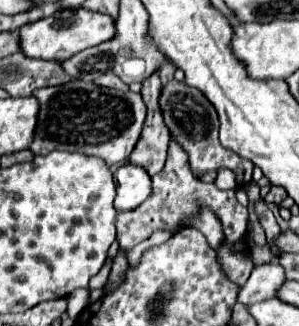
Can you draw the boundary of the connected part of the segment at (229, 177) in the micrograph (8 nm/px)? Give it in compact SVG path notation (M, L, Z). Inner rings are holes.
M221 169L217 173L218 188L222 190L236 190L238 185L235 180L235 174L229 169ZM223 171L223 172L219 172Z

